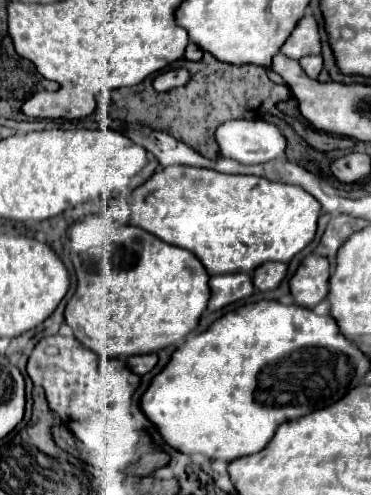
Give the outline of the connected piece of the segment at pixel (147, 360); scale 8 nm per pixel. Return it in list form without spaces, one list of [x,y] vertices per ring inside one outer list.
[[[148,353],[148,355],[138,355],[138,357],[128,357],[126,365],[128,365],[130,371],[134,371],[138,375],[144,375],[156,365],[156,361],[158,361],[158,357],[154,353]]]

